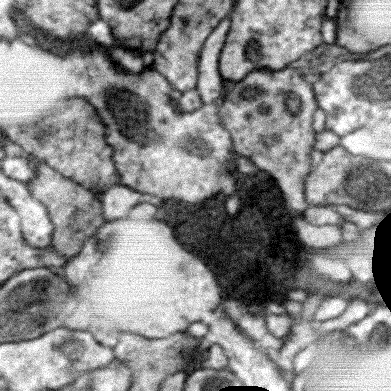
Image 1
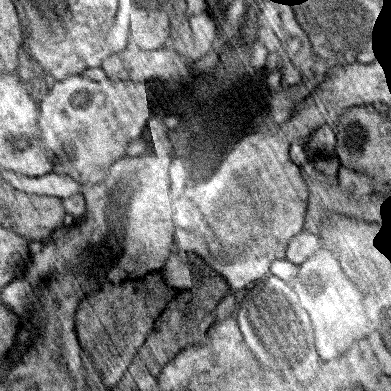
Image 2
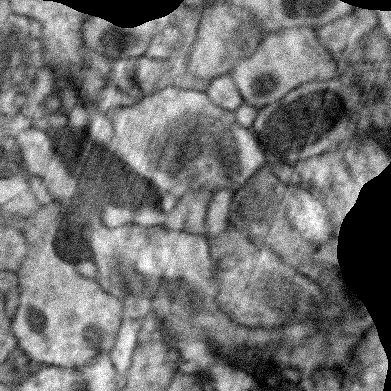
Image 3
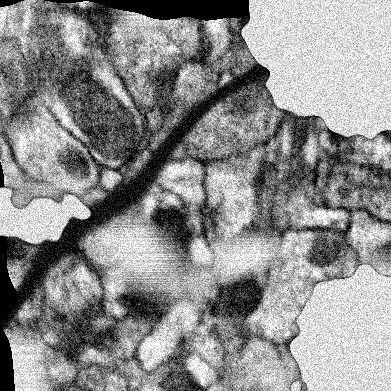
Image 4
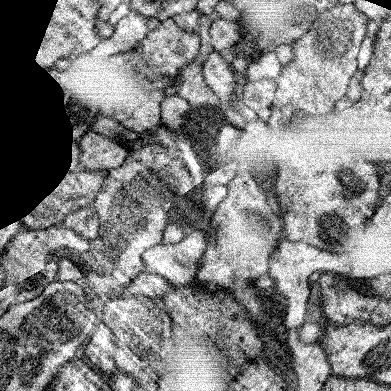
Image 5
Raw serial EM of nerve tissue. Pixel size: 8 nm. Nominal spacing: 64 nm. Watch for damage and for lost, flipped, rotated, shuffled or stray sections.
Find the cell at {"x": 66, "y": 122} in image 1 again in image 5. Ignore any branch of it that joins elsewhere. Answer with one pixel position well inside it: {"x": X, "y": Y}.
{"x": 213, "y": 339}

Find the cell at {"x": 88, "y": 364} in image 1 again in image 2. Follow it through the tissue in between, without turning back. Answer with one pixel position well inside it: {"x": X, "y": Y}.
{"x": 335, "y": 305}

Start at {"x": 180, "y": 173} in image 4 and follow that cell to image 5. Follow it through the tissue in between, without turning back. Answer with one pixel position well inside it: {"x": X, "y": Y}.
{"x": 178, "y": 263}

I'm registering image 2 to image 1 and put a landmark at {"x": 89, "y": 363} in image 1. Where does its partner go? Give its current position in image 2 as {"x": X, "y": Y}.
{"x": 332, "y": 263}

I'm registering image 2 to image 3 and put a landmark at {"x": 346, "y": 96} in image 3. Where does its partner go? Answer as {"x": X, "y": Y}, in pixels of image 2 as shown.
{"x": 302, "y": 369}

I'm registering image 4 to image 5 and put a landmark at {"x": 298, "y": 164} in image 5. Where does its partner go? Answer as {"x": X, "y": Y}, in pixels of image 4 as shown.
{"x": 279, "y": 309}

